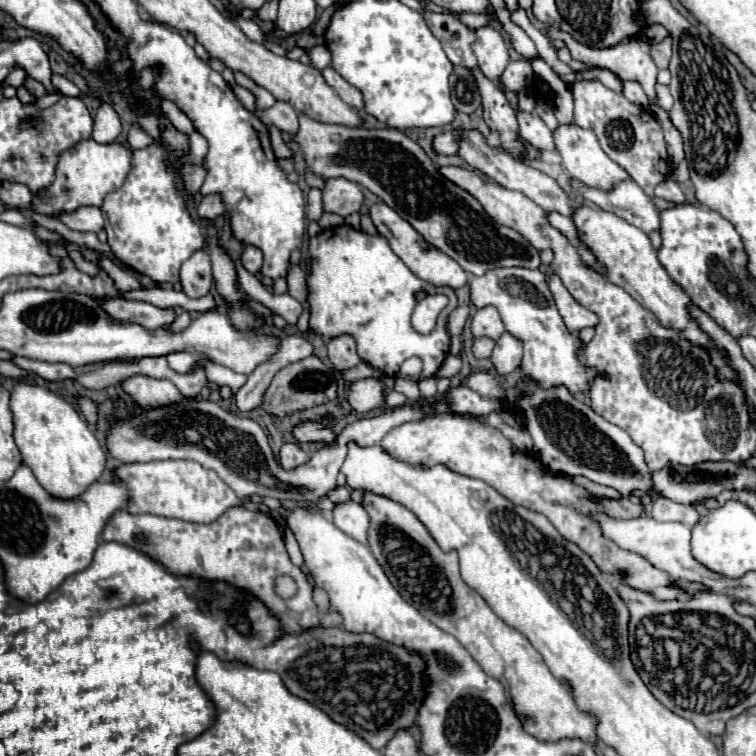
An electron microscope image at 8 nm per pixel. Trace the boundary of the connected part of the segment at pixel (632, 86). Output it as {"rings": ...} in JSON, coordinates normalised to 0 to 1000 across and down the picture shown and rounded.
{"rings":[[[825,106],[825,108],[823,108],[823,124],[839,138],[849,142],[857,139],[857,130],[847,111],[843,108]]]}

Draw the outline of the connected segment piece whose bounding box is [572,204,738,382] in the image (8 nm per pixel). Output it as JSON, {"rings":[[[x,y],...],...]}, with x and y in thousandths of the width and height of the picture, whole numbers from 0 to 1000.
{"rings":[[[775,270],[765,272],[765,280],[759,280],[759,286],[757,286],[757,296],[765,304],[765,320],[772,323],[788,339],[788,344],[794,349],[799,349],[802,370],[823,378],[854,410],[865,413],[865,418],[878,431],[897,434],[907,450],[913,450],[915,455],[926,455],[926,458],[937,460],[944,484],[950,484],[950,497],[976,505],[974,492],[960,481],[955,466],[942,455],[942,450],[923,434],[921,423],[913,418],[910,389],[884,365],[878,352],[870,347],[868,331],[862,328],[857,312],[849,304],[839,302],[833,294],[823,291],[820,286],[812,286],[810,280],[796,280],[794,275],[780,275]]]}

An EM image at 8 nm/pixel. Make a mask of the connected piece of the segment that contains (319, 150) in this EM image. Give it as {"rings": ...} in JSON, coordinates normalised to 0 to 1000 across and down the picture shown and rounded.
{"rings":[[[399,151],[397,172],[386,185],[399,193],[402,212],[418,233],[426,238],[455,233],[487,246],[489,254],[540,291],[563,320],[601,341],[616,360],[638,365],[659,352],[714,352],[712,331],[688,307],[656,296],[648,286],[643,294],[643,280],[635,267],[579,230],[579,220],[532,175],[426,164]]]}

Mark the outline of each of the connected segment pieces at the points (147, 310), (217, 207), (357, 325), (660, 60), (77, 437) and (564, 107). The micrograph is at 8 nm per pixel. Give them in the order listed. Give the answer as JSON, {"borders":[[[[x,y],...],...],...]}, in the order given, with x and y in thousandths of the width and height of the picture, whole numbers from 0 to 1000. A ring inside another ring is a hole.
{"borders":[[[[140,394],[132,402],[153,426],[183,426],[198,437],[228,429],[233,423],[233,413],[228,407],[209,407],[185,397]]],[[[275,257],[267,262],[267,267],[262,270],[262,283],[267,288],[288,288],[291,283],[296,280],[296,270],[294,270],[294,262],[288,257]]],[[[460,296],[431,302],[421,312],[410,315],[410,339],[413,357],[407,365],[407,399],[413,405],[410,434],[415,439],[429,447],[466,442],[474,455],[474,471],[511,497],[524,500],[529,481],[545,471],[561,479],[558,500],[577,495],[595,458],[590,421],[606,405],[598,381],[579,381],[556,370],[519,333],[508,312],[489,312]],[[556,384],[563,389],[590,389],[595,394],[595,402],[585,410],[574,439],[566,444],[553,442],[542,431],[542,415],[553,399],[550,386]]],[[[881,48],[870,58],[862,58],[862,77],[865,77],[865,82],[868,82],[870,90],[884,90],[886,69],[889,69],[889,53],[886,53],[886,48]]],[[[24,505],[13,516],[13,545],[19,550],[19,585],[24,587],[29,608],[66,656],[106,656],[135,630],[140,598],[132,593],[114,556],[82,521],[50,508]]],[[[706,79],[704,82],[706,95],[722,106],[728,122],[730,122],[730,140],[733,140],[733,151],[738,156],[738,161],[757,161],[757,146],[759,146],[759,132],[757,132],[757,122],[751,116],[751,111],[746,111],[738,98],[720,82],[720,79]]]]}

